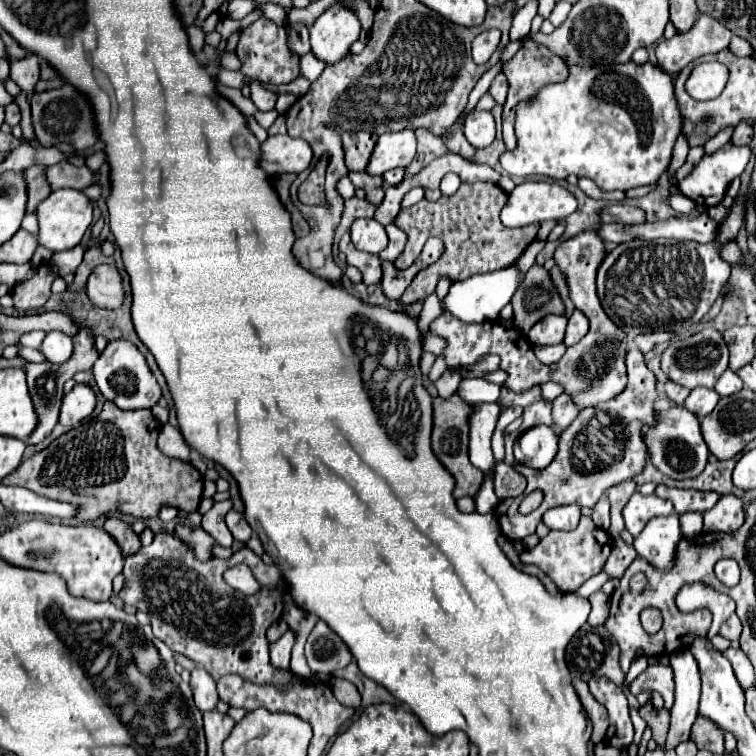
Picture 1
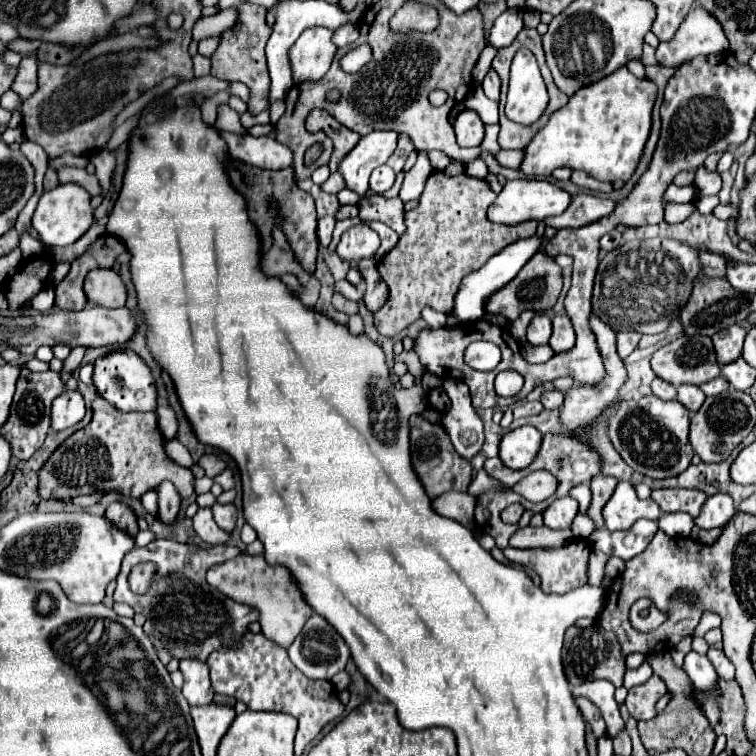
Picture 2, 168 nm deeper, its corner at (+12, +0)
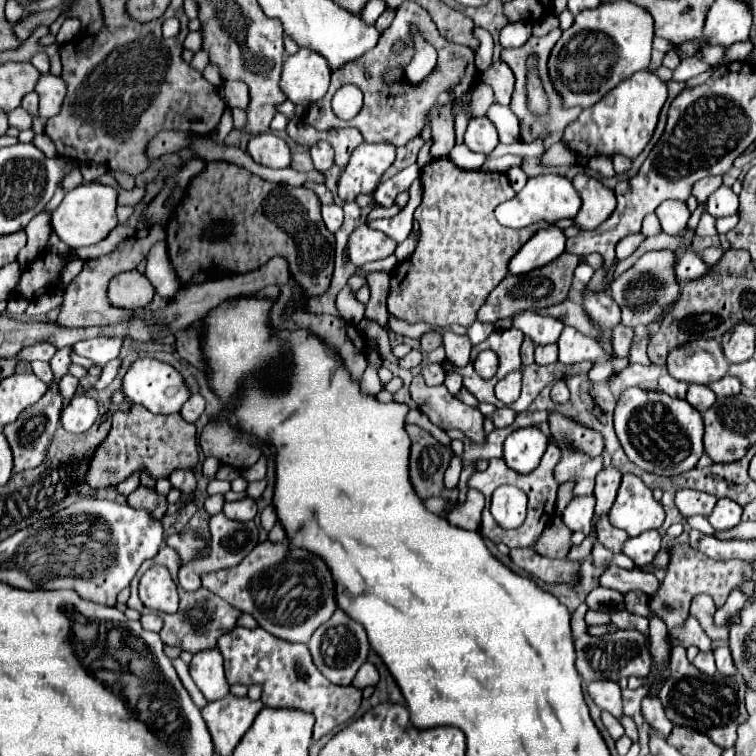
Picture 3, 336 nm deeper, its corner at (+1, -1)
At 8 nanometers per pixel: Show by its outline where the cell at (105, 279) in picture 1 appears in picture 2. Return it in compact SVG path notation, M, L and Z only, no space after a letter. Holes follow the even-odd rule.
M90 270L84 280L84 292L90 306L122 308L126 302L126 288L114 270Z

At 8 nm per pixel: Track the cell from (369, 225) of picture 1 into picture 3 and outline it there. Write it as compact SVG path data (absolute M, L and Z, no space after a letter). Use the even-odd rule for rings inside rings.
M359 225L347 243L347 255L355 267L363 267L365 263L385 259L395 251L397 243L391 241L381 231L371 229L369 225Z

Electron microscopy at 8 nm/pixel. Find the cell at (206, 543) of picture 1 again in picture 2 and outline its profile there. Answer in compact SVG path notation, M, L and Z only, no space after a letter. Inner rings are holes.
M164 482L158 488L158 518L162 524L166 526L174 526L176 522L176 514L180 510L180 502L182 498L176 494L176 488L172 486L172 482Z

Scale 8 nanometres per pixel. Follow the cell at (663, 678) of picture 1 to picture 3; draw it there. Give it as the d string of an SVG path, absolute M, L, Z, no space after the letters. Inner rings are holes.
M649 695L643 699L643 715L647 719L647 723L651 727L655 727L659 733L663 733L665 737L671 733L673 729L673 723L667 719L665 711L663 711L663 705L659 703L659 699L651 699Z

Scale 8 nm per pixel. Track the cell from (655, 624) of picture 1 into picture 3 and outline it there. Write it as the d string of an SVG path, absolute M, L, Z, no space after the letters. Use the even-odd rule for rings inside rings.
M697 595L691 601L690 614L699 621L705 633L711 639L727 639L727 629L725 627L717 627L714 623L716 610L715 603L709 595Z

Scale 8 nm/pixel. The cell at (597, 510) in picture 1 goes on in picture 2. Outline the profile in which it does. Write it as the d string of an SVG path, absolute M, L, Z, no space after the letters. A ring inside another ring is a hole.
M588 484L576 486L576 488L572 488L570 496L572 496L574 500L578 500L578 506L580 506L578 512L580 512L580 514L586 514L586 512L588 512L588 506L590 506L590 486L588 486Z

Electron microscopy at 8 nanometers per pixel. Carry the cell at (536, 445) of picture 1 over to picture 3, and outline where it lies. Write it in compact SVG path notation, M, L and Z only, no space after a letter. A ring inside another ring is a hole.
M537 427L515 429L505 439L503 459L517 473L531 473L539 465L547 443L549 439Z

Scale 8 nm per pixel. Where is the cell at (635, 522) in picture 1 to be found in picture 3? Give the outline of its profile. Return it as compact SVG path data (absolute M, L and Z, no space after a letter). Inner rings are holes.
M625 473L617 499L609 511L609 521L617 529L627 531L631 537L663 525L665 511L659 501L653 499L651 489L633 473Z

